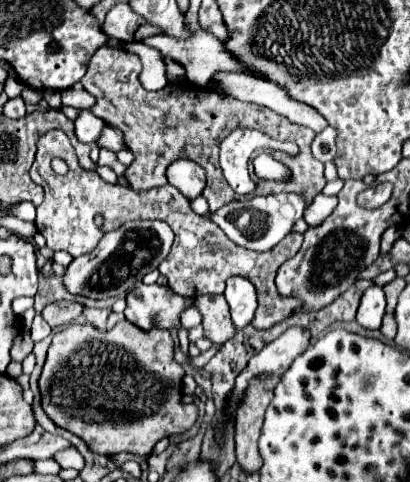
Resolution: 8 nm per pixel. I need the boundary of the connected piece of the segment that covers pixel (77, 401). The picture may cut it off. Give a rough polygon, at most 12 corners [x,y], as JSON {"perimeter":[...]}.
{"perimeter":[[68,325],[42,407],[94,453],[186,433],[168,329]]}

